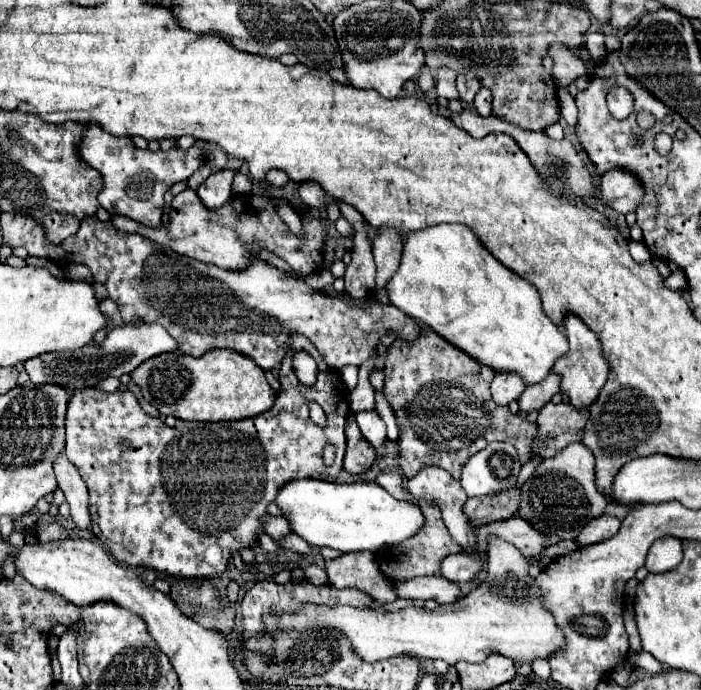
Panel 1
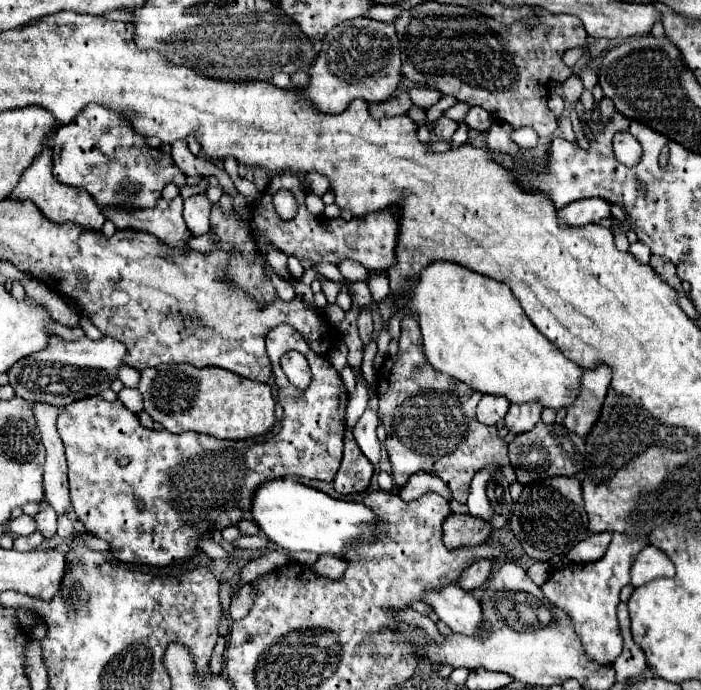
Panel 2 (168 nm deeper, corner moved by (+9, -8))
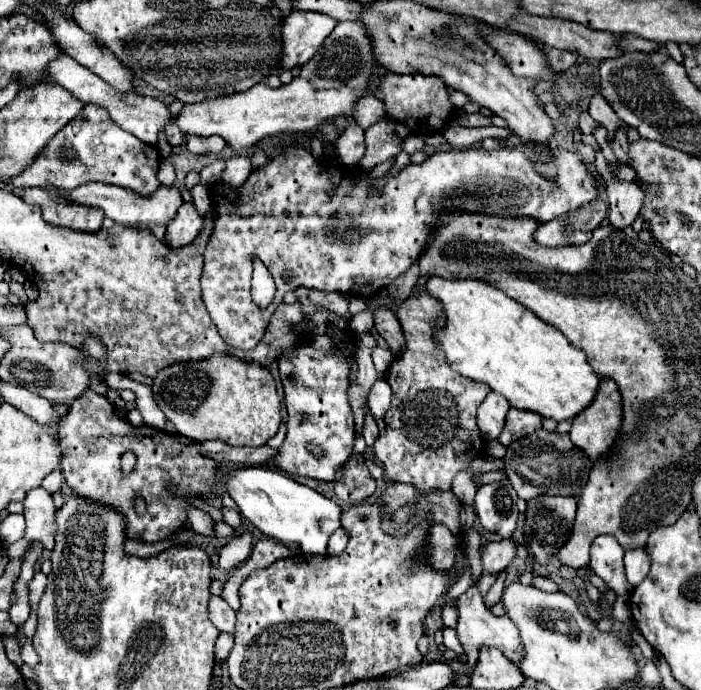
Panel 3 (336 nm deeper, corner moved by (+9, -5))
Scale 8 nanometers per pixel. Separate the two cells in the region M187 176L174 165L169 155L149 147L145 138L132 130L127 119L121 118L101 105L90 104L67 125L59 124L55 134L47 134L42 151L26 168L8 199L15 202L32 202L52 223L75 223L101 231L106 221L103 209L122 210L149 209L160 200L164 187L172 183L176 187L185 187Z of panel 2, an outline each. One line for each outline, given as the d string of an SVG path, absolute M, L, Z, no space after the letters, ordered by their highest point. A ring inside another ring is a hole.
M90 104L71 123L59 124L50 144L54 177L60 183L88 191L97 207L102 210L108 207L122 210L149 209L160 200L160 193L168 184L172 183L179 188L187 185L187 176L174 165L171 156L160 153L158 149L154 151L154 147L146 144L145 138L132 130L127 119L101 105Z
M47 134L44 138L42 151L32 160L31 165L26 168L16 187L12 189L8 199L15 202L32 202L38 210L44 215L45 219L49 219L52 223L75 223L94 230L101 231L102 225L106 221L101 207L97 207L92 195L88 191L82 190L82 187L73 187L60 183L53 174L53 161L51 151L51 140L53 134Z

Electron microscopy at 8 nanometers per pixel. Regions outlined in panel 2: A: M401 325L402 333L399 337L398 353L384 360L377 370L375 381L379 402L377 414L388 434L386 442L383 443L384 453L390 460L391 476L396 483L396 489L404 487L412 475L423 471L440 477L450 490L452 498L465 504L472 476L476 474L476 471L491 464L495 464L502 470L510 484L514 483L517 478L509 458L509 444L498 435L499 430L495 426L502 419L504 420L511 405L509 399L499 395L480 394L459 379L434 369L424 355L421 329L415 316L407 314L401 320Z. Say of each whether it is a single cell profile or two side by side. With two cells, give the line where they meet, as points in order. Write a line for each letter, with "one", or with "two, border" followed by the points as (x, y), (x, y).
A: two, border (482, 394), (476, 405), (475, 416), (481, 422), (494, 426)

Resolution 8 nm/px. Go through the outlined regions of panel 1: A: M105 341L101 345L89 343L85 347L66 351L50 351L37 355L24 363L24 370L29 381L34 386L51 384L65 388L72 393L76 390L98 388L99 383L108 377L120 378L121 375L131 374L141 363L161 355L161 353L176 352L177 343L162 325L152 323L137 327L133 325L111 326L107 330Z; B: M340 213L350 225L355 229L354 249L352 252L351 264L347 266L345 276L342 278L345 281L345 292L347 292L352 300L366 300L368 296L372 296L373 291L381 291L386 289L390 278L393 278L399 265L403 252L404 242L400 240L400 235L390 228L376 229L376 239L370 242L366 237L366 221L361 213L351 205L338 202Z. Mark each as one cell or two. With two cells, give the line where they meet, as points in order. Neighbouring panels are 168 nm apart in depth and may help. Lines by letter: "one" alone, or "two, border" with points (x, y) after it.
A: one
B: two, border (372, 242), (371, 252), (375, 266), (375, 288)

